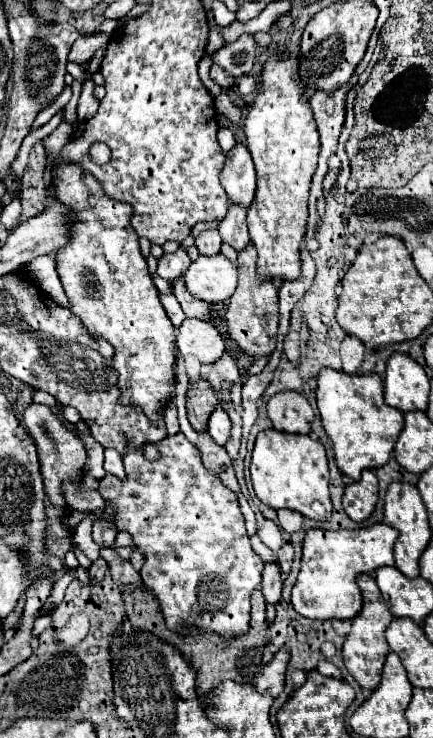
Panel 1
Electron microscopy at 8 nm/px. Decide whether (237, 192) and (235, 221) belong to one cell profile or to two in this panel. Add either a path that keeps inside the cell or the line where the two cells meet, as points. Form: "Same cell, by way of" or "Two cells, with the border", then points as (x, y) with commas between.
Two cells, with the border (230, 204), (239, 204), (241, 207), (244, 207), (244, 209), (248, 210)

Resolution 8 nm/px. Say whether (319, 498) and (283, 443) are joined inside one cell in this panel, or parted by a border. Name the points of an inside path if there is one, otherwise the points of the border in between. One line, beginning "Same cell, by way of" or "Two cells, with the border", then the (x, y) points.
Same cell, by way of (303, 486)

